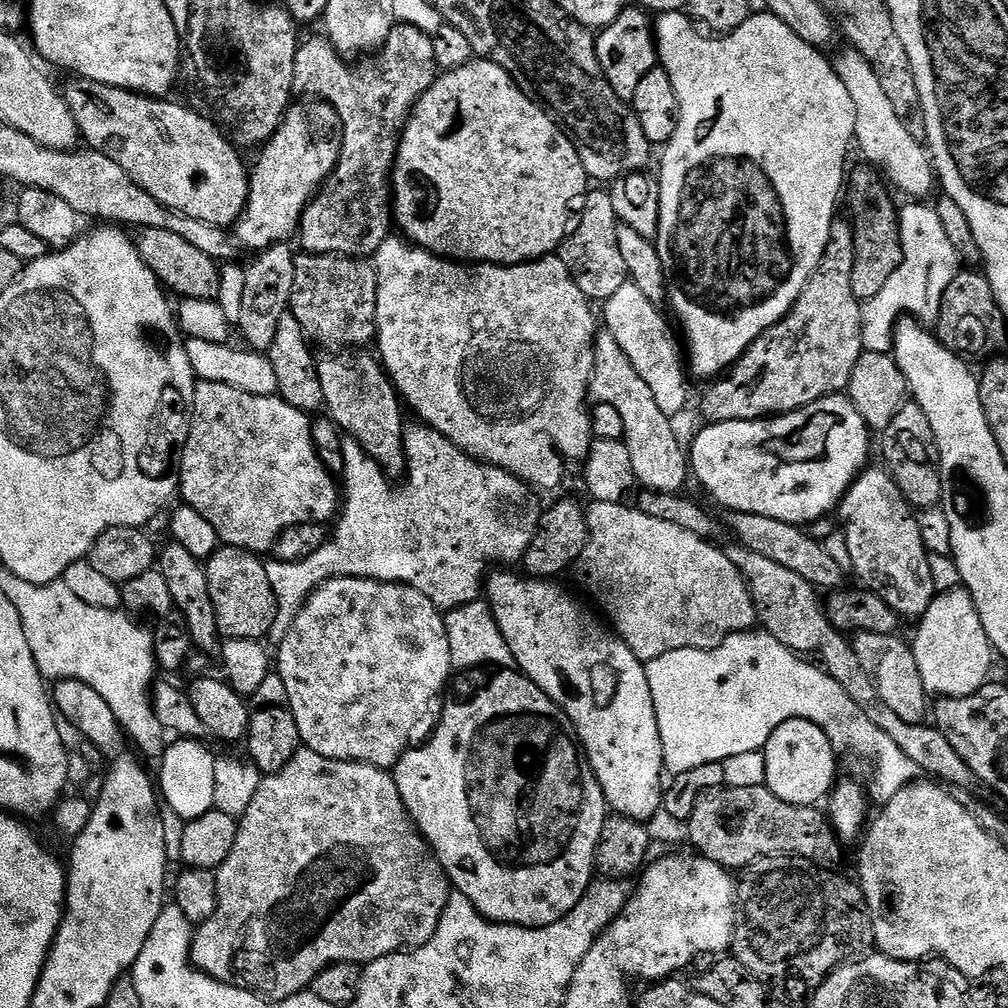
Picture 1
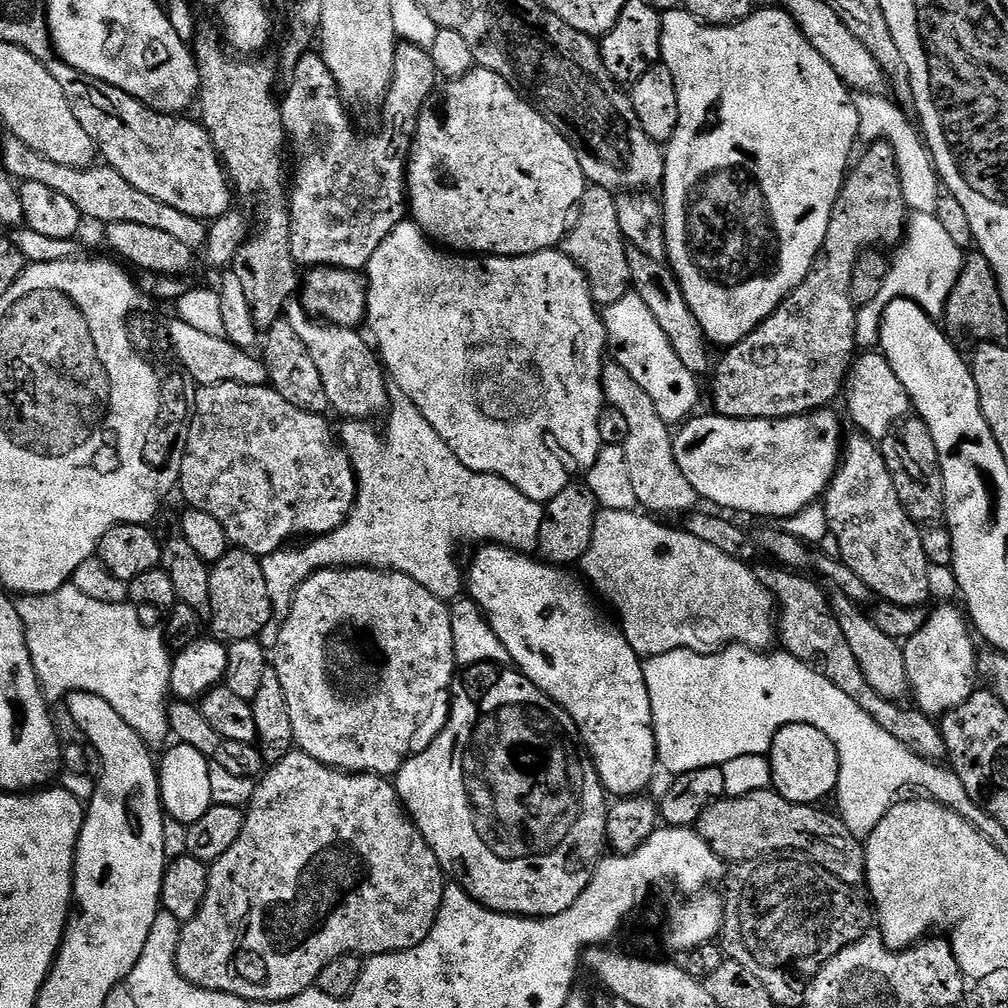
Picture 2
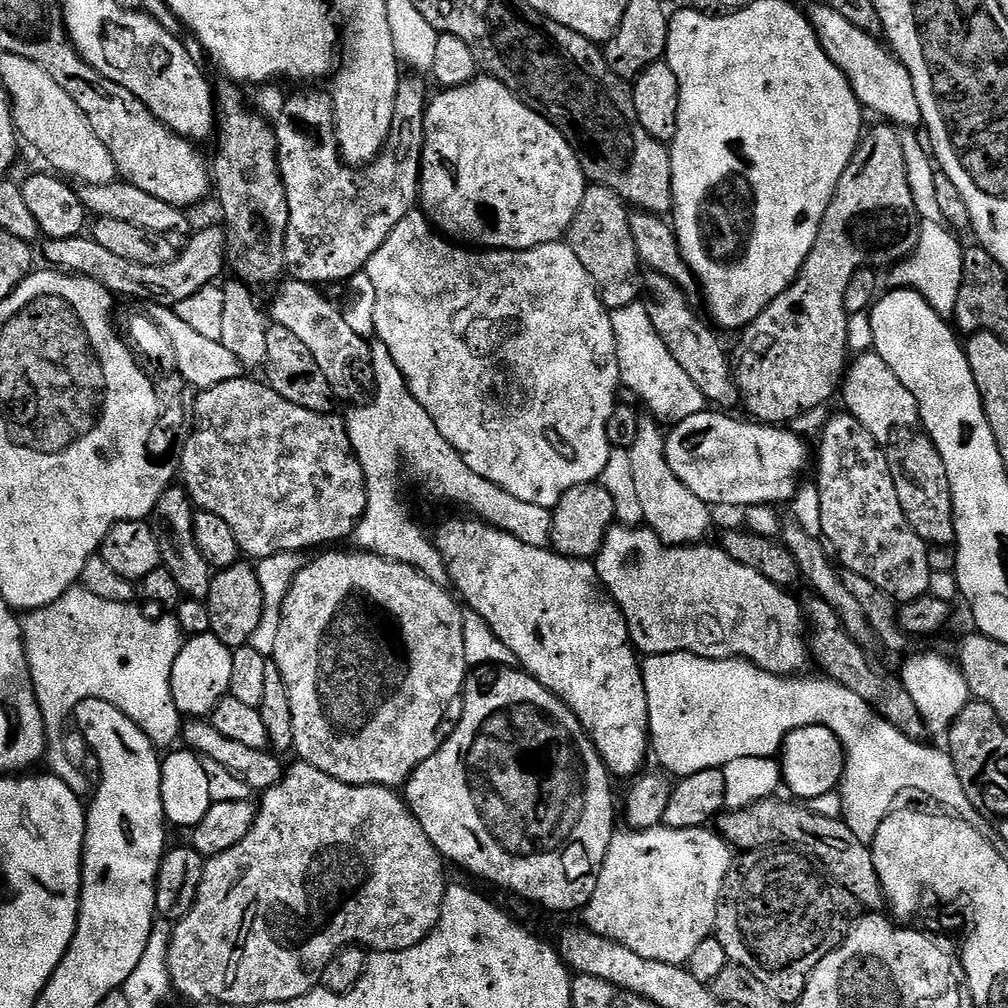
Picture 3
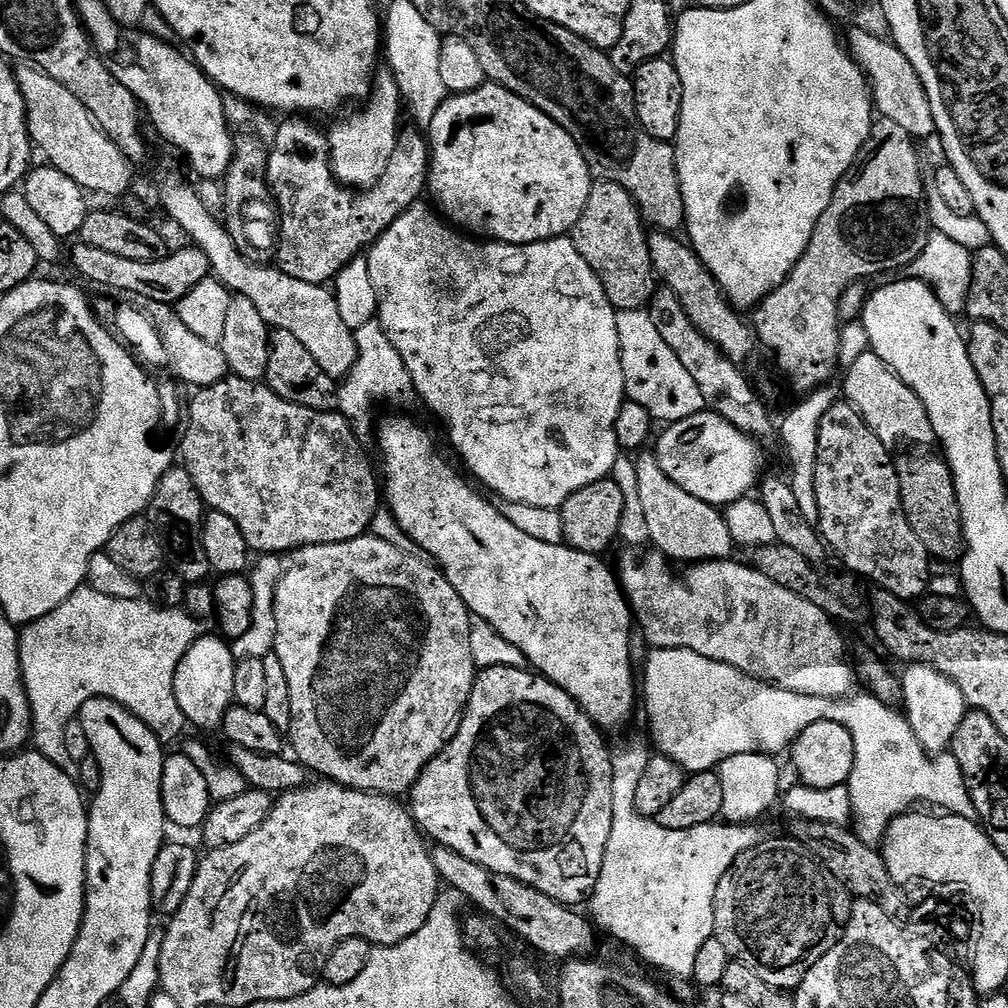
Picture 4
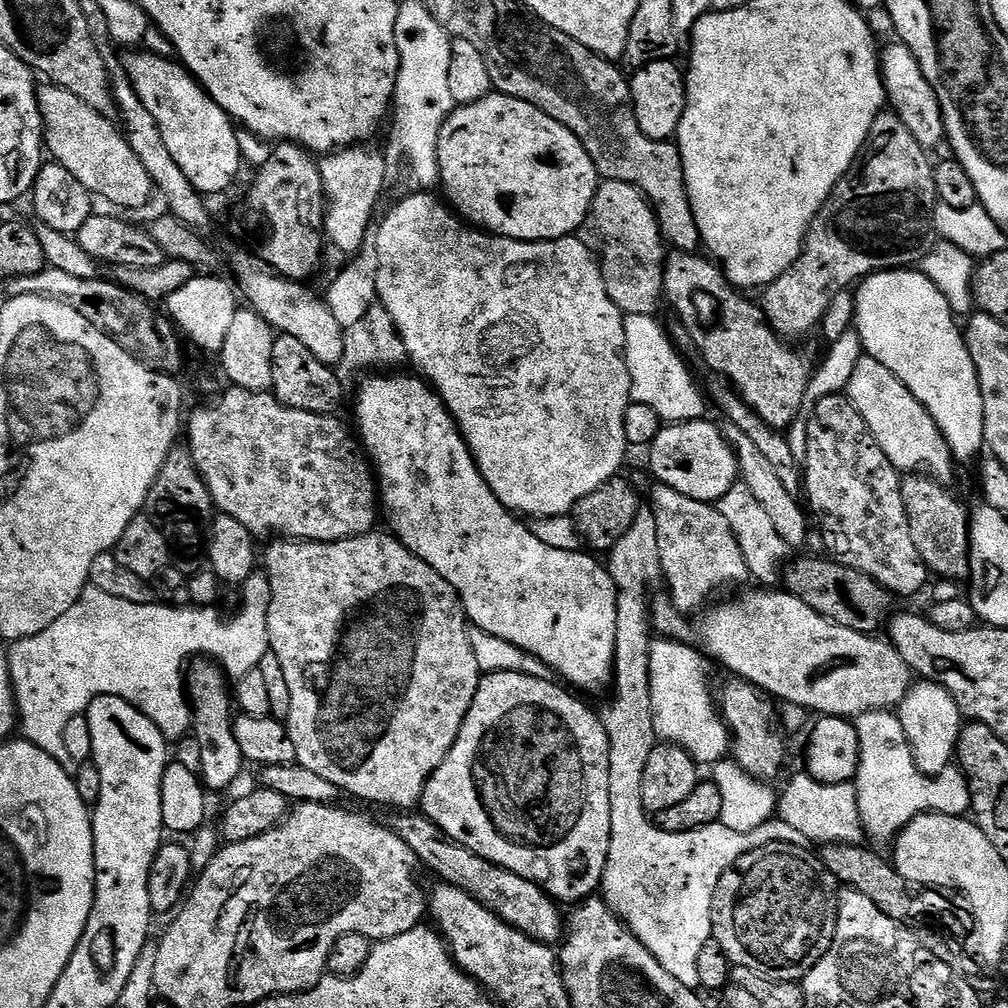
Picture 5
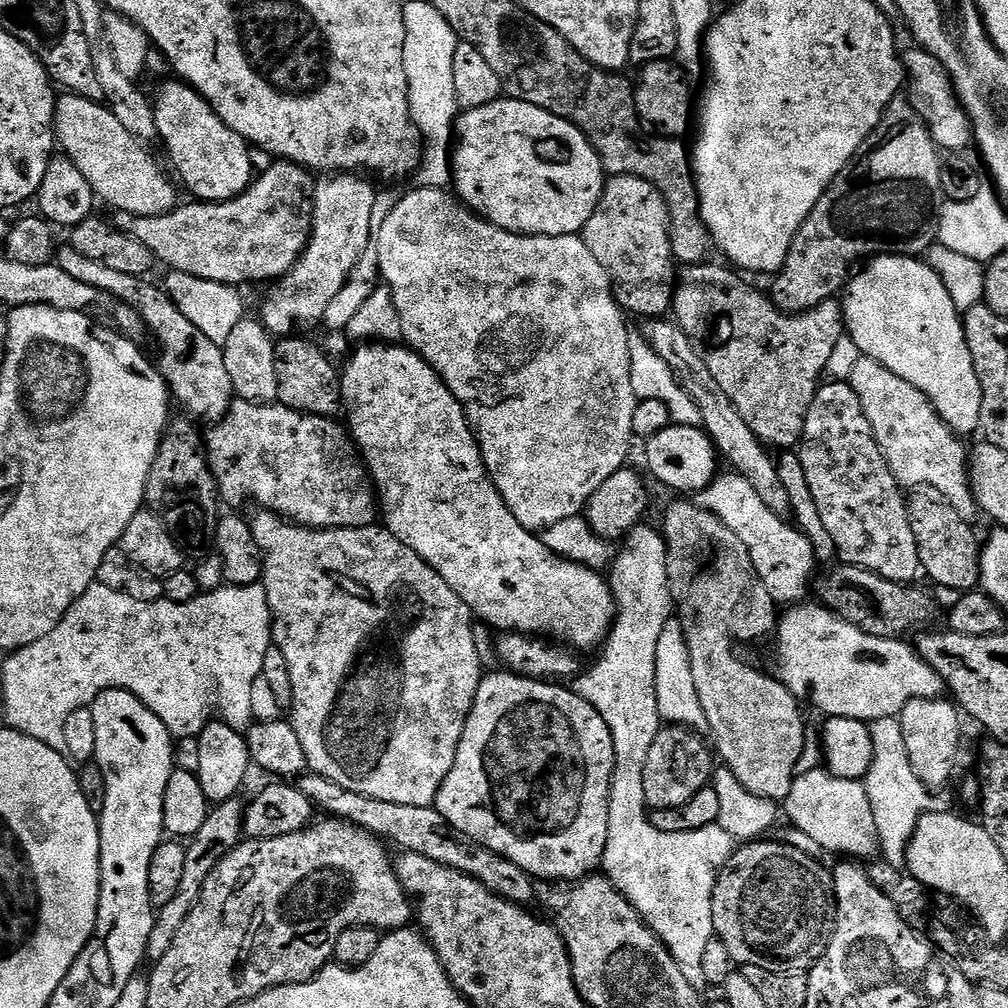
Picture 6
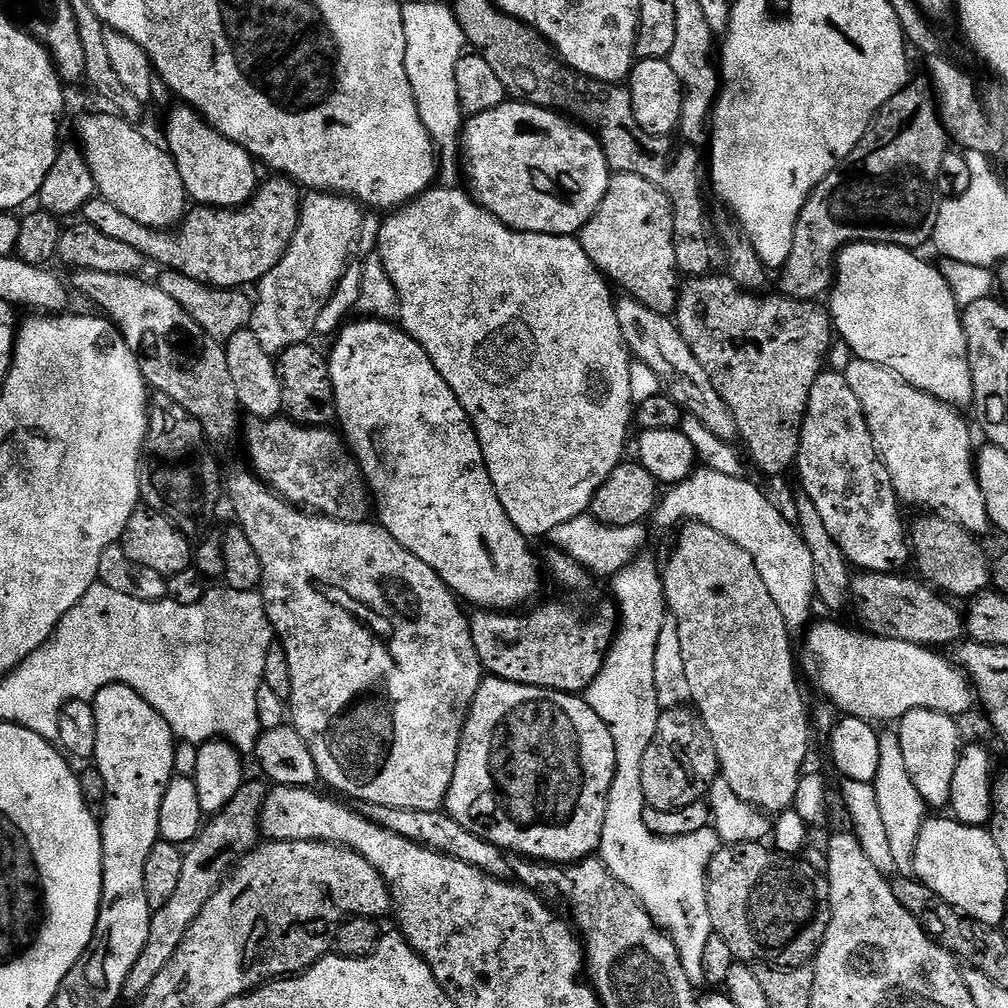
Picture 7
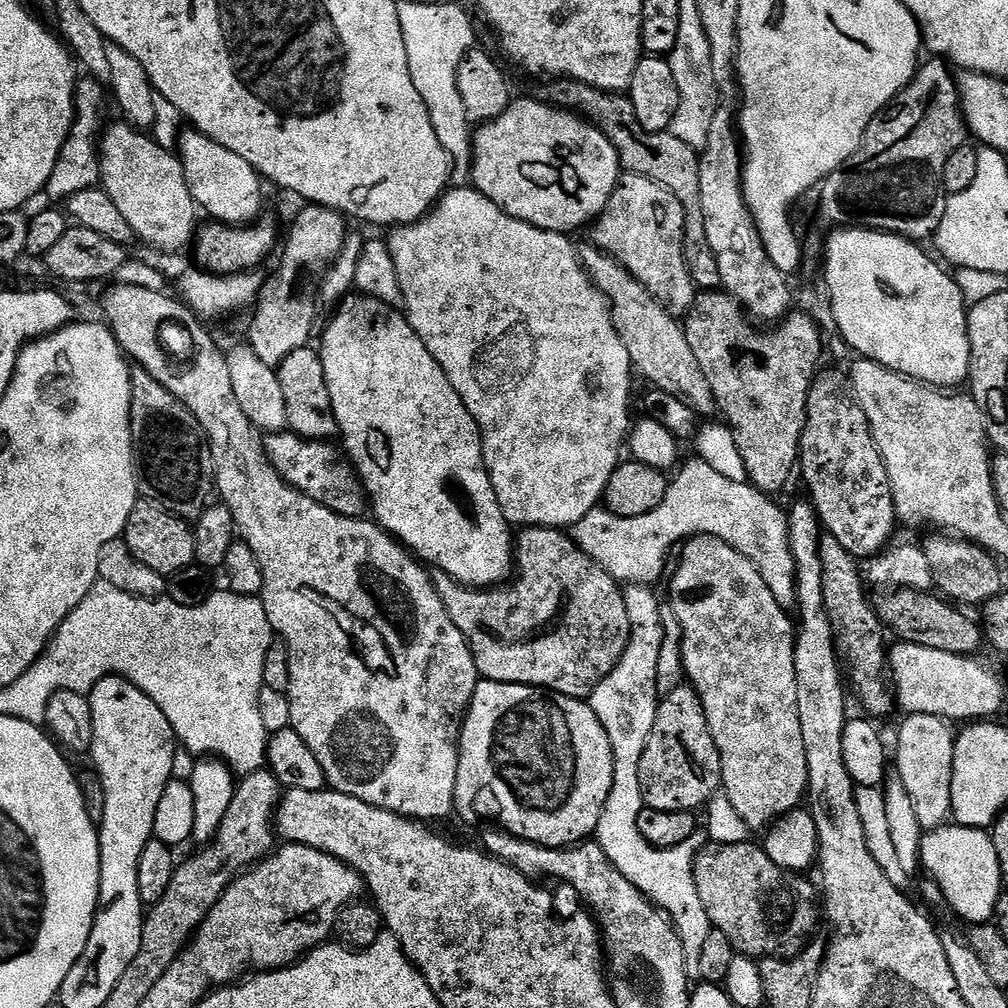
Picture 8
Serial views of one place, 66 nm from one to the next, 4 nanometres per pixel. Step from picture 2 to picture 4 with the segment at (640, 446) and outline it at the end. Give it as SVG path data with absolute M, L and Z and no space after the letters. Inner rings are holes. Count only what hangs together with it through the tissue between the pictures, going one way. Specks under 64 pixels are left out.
M637 455L635 463L638 476L638 495L646 513L647 527L650 529L650 544L655 551L668 557L677 565L691 566L703 564L705 560L727 560L733 555L734 541L732 527L724 518L723 511L717 505L702 502L666 478L666 470L658 466L655 455Z

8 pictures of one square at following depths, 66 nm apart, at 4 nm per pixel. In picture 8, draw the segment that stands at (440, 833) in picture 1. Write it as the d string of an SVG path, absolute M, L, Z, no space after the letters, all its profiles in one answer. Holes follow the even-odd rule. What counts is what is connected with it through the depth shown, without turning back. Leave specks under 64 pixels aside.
M481 679L474 690L472 705L464 716L464 725L460 731L460 757L458 758L458 782L456 783L456 807L464 820L493 820L493 825L503 831L514 834L526 842L534 842L543 848L570 848L583 844L595 837L598 822L606 810L606 798L610 798L610 790L614 786L614 754L610 746L610 738L598 722L591 703L575 700L557 692L549 692L542 688L531 688L521 684L503 684L493 680Z

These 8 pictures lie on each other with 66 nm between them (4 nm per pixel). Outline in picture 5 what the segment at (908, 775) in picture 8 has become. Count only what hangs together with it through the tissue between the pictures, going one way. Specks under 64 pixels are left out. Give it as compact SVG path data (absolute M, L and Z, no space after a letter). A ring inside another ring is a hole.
M913 683L906 698L898 705L898 715L902 730L906 730L916 765L924 774L934 778L953 767L956 747L960 741L962 713L954 698L941 684Z

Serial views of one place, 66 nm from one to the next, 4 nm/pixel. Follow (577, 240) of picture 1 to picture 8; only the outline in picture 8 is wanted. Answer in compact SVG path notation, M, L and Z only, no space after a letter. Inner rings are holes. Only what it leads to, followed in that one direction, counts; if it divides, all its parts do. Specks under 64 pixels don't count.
M631 174L621 175L616 189L612 191L612 197L608 200L608 205L596 217L591 228L591 243L595 247L613 256L635 280L642 282L642 286L646 286L646 290L665 305L673 316L683 318L688 315L692 303L696 301L698 289L690 278L690 270L686 270L684 207L680 205L678 198L674 198L674 194L670 194L670 190L658 186L658 182L650 178Z

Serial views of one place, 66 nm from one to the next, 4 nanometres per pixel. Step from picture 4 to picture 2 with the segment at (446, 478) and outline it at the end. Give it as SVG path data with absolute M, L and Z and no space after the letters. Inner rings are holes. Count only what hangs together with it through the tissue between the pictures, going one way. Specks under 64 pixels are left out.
M501 544L480 546L473 552L476 553L473 554L472 561L466 564L467 595L477 604L480 611L483 612L485 619L488 620L488 624L493 628L494 634L498 636L499 642L502 642L502 645L505 646L509 652L511 663L515 665L523 676L530 678L530 682L534 682L534 686L538 686L538 690L545 692L558 707L566 710L566 714L570 714L570 718L574 718L574 726L578 726L580 740L584 743L584 747L587 748L588 755L592 757L592 761L596 767L596 773L600 775L600 782L604 785L605 793L611 794L616 798L641 795L641 793L647 789L644 787L651 782L652 775L658 772L656 732L652 728L650 694L646 690L646 678L644 677L644 666L641 657L637 656L636 651L630 646L630 642L626 642L626 638L620 630L619 623L617 623L615 619L612 619L613 621L607 620L607 618L604 617L605 609L597 603L593 593L589 591L579 579L576 581L575 578L568 573L571 571L565 570L563 567L555 564L545 564L544 561L539 558L533 558L531 555L515 552L512 548L504 548Z

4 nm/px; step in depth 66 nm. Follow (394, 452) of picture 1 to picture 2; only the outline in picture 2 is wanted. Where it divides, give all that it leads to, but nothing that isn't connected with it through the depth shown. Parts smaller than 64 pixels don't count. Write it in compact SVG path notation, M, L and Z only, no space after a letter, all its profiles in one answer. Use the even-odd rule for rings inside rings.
M300 302L289 303L286 309L286 319L290 322L290 326L294 326L294 331L297 332L298 338L302 338L302 342L306 342L306 350L310 350L315 364L318 365L318 374L322 374L322 386L326 386L328 406L333 413L336 411L340 418L344 420L367 421L376 418L372 416L378 415L379 412L380 415L387 413L390 403L388 399L389 377L386 375L386 369L377 349L367 339L364 341L359 336L361 334L359 331L350 328L340 328L337 324L317 322L313 317L309 316L308 311L304 309L303 303Z

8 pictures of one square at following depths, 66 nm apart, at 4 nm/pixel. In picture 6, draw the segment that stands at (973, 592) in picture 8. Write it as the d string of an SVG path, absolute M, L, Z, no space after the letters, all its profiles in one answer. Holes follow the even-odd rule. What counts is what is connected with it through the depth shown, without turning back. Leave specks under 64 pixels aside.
M916 494L908 500L908 517L910 530L914 530L914 542L918 542L918 558L923 575L932 579L935 586L948 586L961 592L973 591L980 583L980 554L982 551L981 537L976 537L973 525L960 517L943 499L932 494Z

